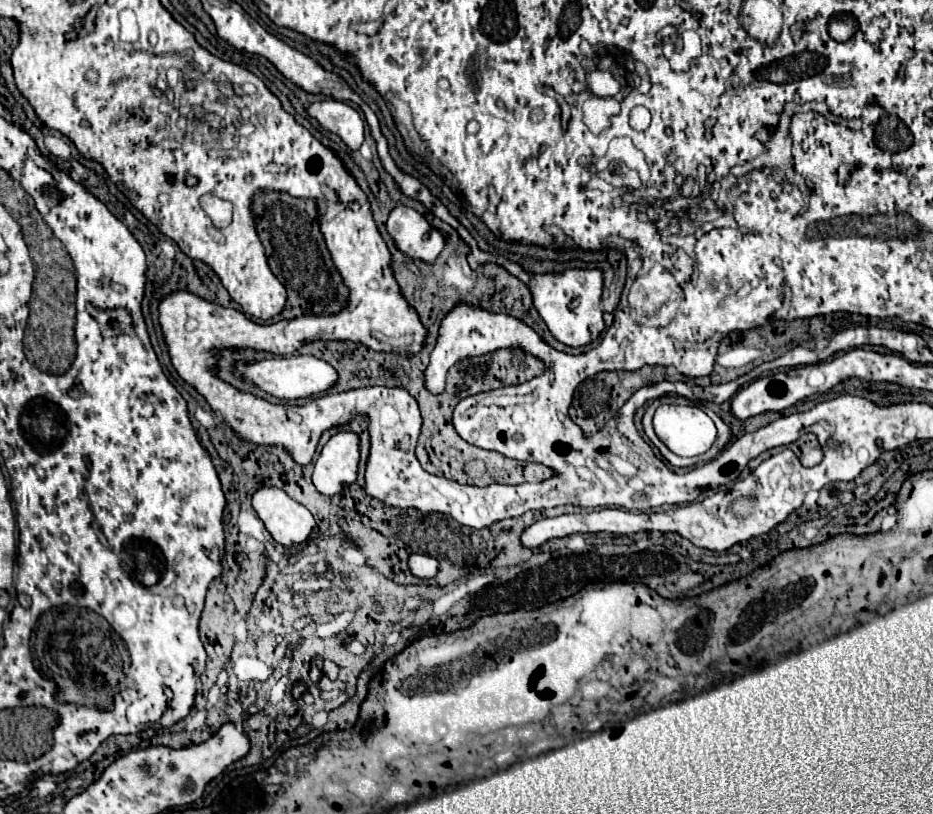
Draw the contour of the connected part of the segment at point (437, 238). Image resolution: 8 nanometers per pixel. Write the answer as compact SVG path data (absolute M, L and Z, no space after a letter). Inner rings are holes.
M401 203L391 209L387 231L403 253L425 263L433 263L445 245L443 235L433 229L419 211Z

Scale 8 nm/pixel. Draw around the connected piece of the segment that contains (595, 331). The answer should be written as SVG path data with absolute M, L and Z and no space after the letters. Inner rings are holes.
M565 269L561 273L541 273L531 275L527 287L533 293L533 303L547 323L553 337L569 347L583 347L595 341L605 323L603 313L599 309L601 291L603 291L603 271L601 269ZM575 299L575 305L571 301Z

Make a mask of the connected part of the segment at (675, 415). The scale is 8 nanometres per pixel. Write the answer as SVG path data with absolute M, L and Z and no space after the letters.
M661 405L655 411L657 437L677 455L703 455L717 437L715 423L697 406Z

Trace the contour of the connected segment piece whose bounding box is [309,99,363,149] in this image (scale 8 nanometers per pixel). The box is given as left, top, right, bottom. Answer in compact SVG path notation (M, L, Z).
M327 99L309 107L309 115L315 117L321 127L337 133L349 149L359 149L363 143L363 121L361 115L343 101Z

